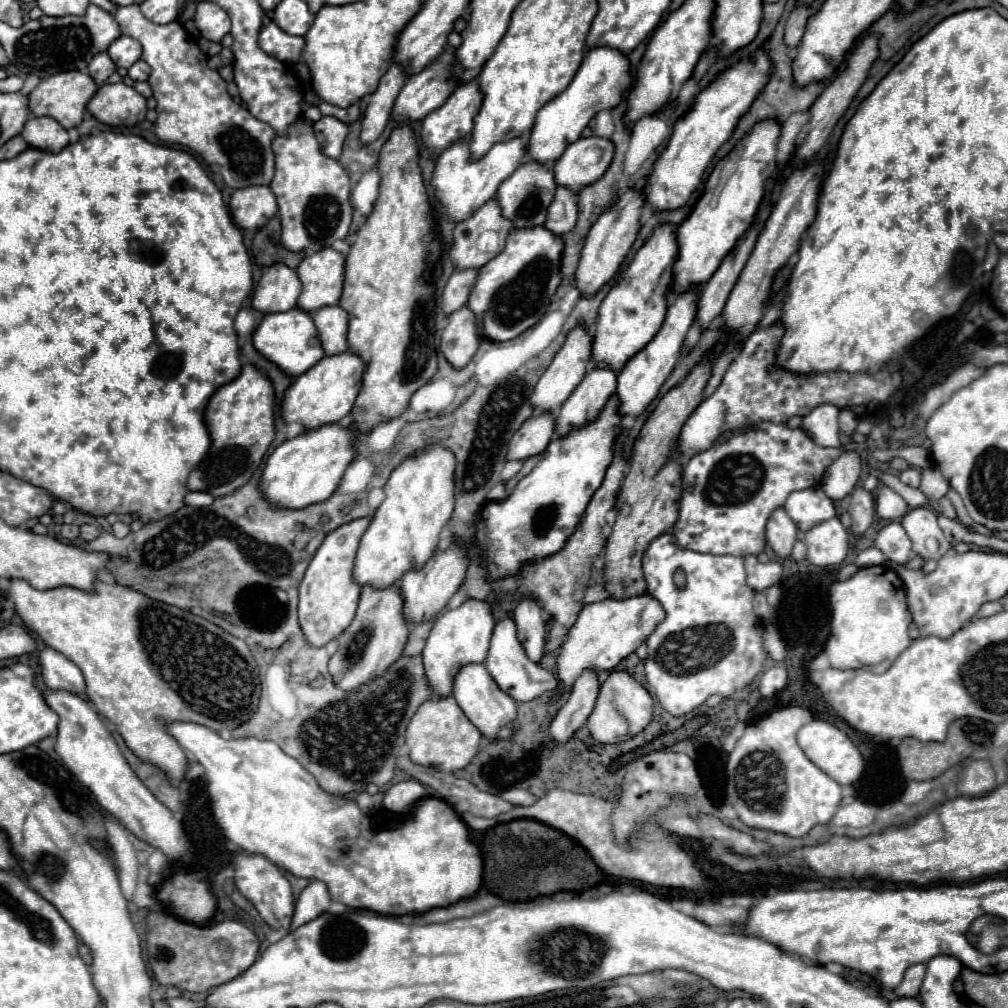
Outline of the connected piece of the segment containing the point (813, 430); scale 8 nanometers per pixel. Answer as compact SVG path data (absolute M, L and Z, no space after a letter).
M822 404L814 408L802 422L802 430L810 440L818 446L840 446L840 432L838 432L838 414L840 410L832 404Z

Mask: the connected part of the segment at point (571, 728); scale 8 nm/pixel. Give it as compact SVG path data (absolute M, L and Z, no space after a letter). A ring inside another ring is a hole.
M584 672L576 680L570 698L558 710L556 718L552 720L552 724L548 728L548 732L556 744L564 746L576 734L576 730L586 724L588 716L594 710L598 690L600 690L600 682L598 682L596 672Z

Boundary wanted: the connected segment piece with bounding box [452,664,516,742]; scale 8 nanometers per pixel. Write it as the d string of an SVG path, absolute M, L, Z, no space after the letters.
M468 664L466 668L462 668L458 672L458 676L454 678L454 690L452 690L454 700L458 702L458 706L462 708L462 712L466 714L466 718L482 732L482 736L490 742L496 742L500 728L504 728L506 724L510 724L516 718L516 702L506 696L492 680L492 676L486 672L486 668L482 664Z

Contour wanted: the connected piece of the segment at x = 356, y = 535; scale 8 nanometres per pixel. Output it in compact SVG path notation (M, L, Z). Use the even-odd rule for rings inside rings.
M360 518L330 532L324 538L322 546L318 548L318 552L314 554L310 566L306 568L304 580L300 582L298 620L300 620L300 628L306 642L316 648L340 636L348 628L350 620L354 620L354 612L358 606L358 596L360 596L360 584L354 584L352 568L354 568L358 542L362 534L366 532L368 524L370 524L368 518Z

